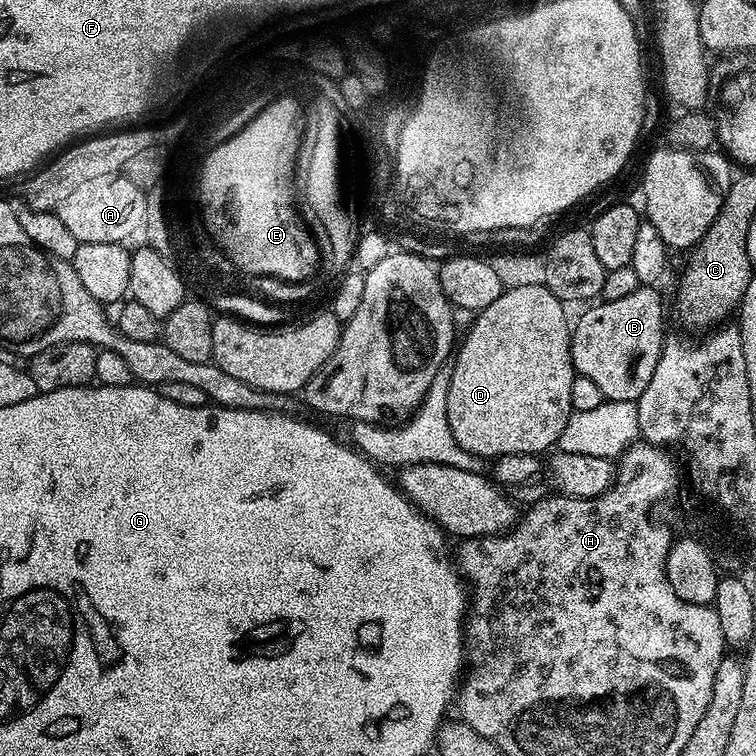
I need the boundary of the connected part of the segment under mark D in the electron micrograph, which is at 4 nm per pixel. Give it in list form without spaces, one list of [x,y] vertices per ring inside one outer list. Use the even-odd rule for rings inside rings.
[[[543,283],[520,284],[517,288],[501,291],[500,296],[490,306],[480,309],[476,320],[472,324],[472,329],[468,333],[463,333],[458,347],[454,352],[454,363],[452,367],[452,377],[449,386],[448,418],[450,430],[456,439],[458,446],[462,450],[468,451],[474,456],[481,458],[499,458],[501,456],[530,456],[533,454],[547,453],[559,441],[562,430],[566,430],[566,422],[573,414],[572,403],[570,402],[570,382],[574,375],[572,366],[572,328],[568,316],[564,313],[565,305],[560,297],[554,295],[550,289],[545,288]]]

